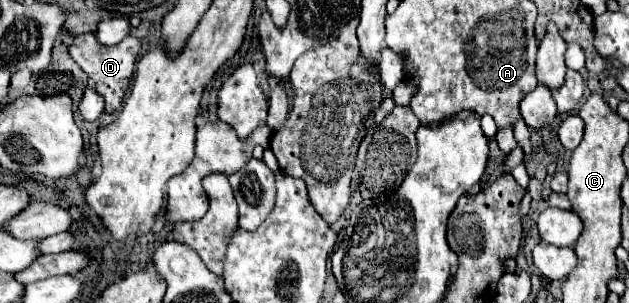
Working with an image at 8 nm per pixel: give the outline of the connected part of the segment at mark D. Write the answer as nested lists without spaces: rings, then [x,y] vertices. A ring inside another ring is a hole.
[[[82,33],[70,45],[70,57],[82,67],[82,71],[92,79],[96,91],[104,97],[104,101],[106,101],[104,111],[106,113],[114,113],[122,105],[122,99],[124,99],[128,85],[130,85],[130,79],[134,75],[134,65],[140,55],[140,49],[142,49],[142,39],[132,37],[132,35],[122,39],[118,45],[104,47],[96,41],[96,37],[92,33]]]

